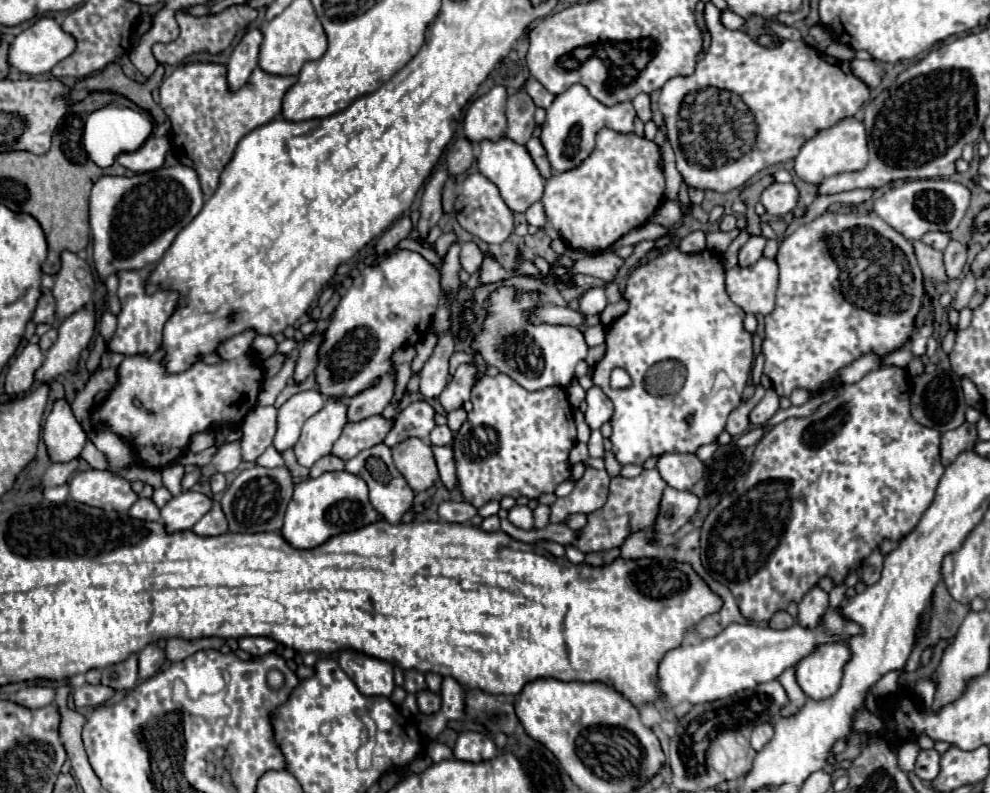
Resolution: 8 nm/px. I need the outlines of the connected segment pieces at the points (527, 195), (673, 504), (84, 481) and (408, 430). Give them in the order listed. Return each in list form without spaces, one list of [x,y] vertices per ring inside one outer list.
[[[501,137],[501,141],[481,141],[479,147],[481,147],[481,153],[477,157],[479,171],[499,187],[501,197],[505,199],[511,211],[525,213],[531,203],[541,199],[545,179],[541,177],[541,173],[537,173],[537,167],[533,165],[533,159],[529,157],[525,145],[517,145],[515,141],[509,141],[509,137]]]
[[[667,487],[661,501],[661,511],[657,517],[657,533],[673,535],[677,529],[681,529],[699,507],[699,497],[691,491],[677,491],[673,487]]]
[[[87,469],[75,473],[69,483],[69,497],[85,505],[101,507],[105,511],[127,513],[139,495],[131,489],[131,483],[111,471]]]
[[[413,401],[395,417],[395,425],[383,443],[393,447],[409,437],[419,437],[421,441],[429,443],[429,433],[435,427],[433,415],[435,411],[427,401]]]

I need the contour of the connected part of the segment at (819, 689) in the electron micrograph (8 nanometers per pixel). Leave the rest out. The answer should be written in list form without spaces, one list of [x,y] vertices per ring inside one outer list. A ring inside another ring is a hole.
[[[837,641],[837,643],[821,645],[821,649],[817,649],[817,653],[809,653],[809,657],[803,657],[797,663],[797,683],[801,685],[801,689],[805,691],[807,697],[827,699],[839,689],[839,683],[841,683],[841,677],[843,677],[843,667],[845,667],[847,661],[849,661],[847,643]]]

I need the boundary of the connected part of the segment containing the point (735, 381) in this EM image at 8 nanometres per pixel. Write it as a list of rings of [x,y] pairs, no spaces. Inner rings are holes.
[[[671,249],[667,253],[661,253],[653,263],[645,263],[645,265],[639,265],[629,281],[627,281],[627,289],[625,289],[625,297],[629,299],[629,309],[625,315],[621,315],[619,319],[615,319],[611,323],[611,327],[607,329],[607,353],[605,357],[595,365],[593,369],[593,383],[597,387],[601,387],[605,391],[605,395],[613,401],[615,405],[615,411],[611,415],[611,427],[613,427],[613,433],[611,433],[611,443],[613,443],[613,455],[615,459],[621,463],[621,465],[643,465],[649,457],[659,457],[661,453],[695,453],[701,445],[707,445],[707,443],[713,443],[717,439],[717,435],[725,429],[725,421],[727,421],[727,415],[741,403],[741,393],[743,393],[743,387],[749,379],[749,371],[751,371],[751,363],[753,363],[753,347],[751,347],[751,335],[743,329],[743,319],[745,319],[745,313],[735,305],[731,303],[727,291],[725,291],[725,271],[723,271],[723,263],[721,263],[721,257],[713,251],[701,251],[701,253],[695,253],[695,255],[687,255],[687,253],[681,253],[679,249]],[[615,367],[623,367],[629,377],[631,377],[631,387],[627,389],[611,389],[609,387],[609,377],[611,377],[611,371]]]

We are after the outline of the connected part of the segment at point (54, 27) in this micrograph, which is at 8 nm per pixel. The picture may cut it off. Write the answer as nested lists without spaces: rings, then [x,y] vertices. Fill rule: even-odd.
[[[41,17],[29,29],[21,31],[13,39],[13,43],[9,45],[9,63],[11,63],[11,67],[15,67],[17,71],[21,71],[25,75],[41,75],[41,73],[51,71],[65,57],[69,57],[73,53],[73,49],[75,49],[75,39],[71,35],[67,35],[55,19]]]

